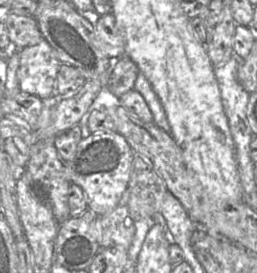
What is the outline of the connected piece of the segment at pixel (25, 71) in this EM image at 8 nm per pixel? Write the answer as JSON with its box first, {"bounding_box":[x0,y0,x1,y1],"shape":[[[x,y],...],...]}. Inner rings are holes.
{"bounding_box":[17,39,60,99],"shape":[[[42,39],[38,44],[18,50],[20,60],[17,78],[21,92],[45,99],[55,94],[60,61],[49,43]]]}

